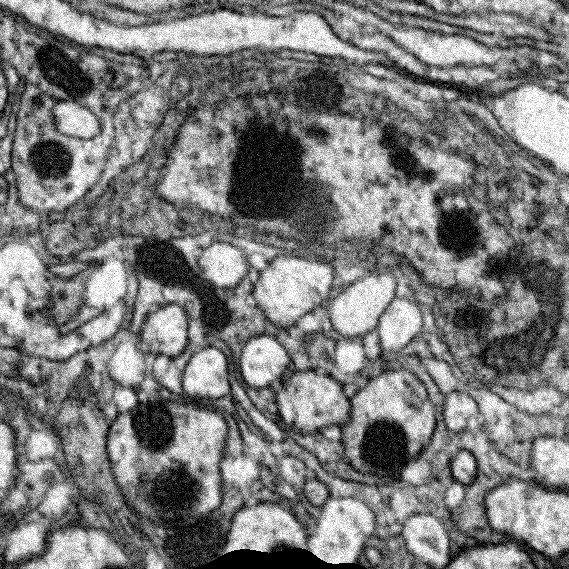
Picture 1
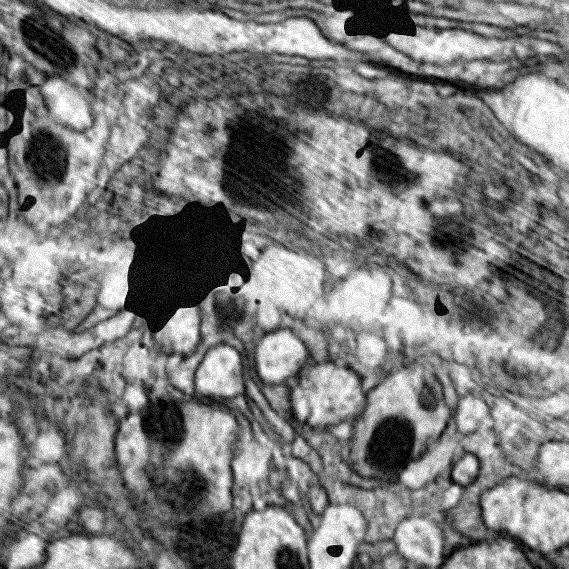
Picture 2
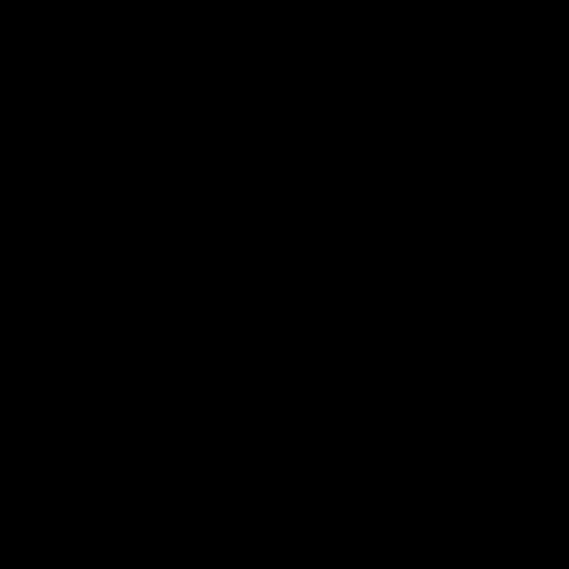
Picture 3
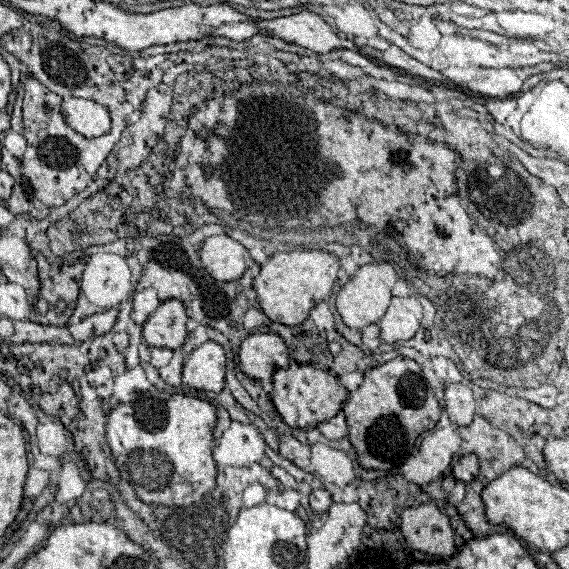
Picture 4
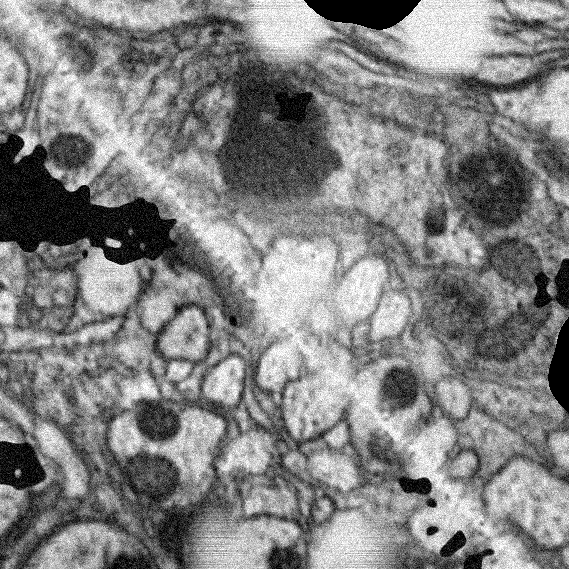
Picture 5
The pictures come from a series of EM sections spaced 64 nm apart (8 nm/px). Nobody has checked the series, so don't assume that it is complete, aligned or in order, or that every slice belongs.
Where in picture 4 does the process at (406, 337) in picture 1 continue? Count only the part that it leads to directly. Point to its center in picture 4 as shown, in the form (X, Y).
(404, 317)

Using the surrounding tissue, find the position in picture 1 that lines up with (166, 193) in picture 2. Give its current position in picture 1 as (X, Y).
(169, 199)

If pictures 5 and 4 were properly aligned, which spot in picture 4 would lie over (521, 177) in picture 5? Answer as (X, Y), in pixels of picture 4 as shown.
(529, 181)

